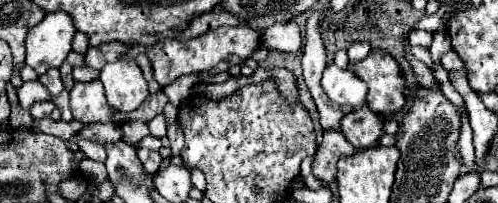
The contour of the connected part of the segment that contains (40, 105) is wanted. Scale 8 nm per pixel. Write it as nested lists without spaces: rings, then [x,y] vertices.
[[[36,102],[32,108],[30,108],[30,116],[36,120],[36,118],[44,118],[44,116],[50,116],[50,112],[54,110],[54,104],[52,102]]]

